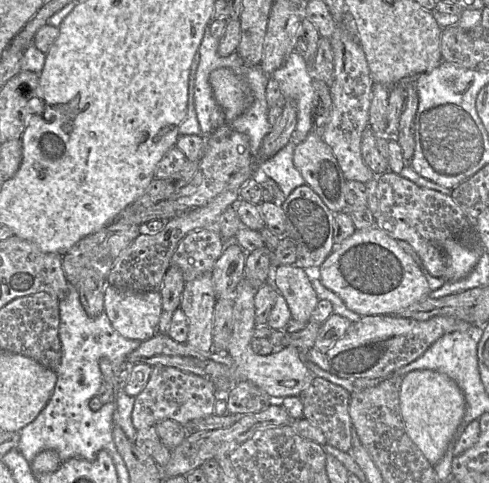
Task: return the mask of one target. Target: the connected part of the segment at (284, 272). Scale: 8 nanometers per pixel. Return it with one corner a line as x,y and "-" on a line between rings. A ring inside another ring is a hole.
291,265
272,267
268,282
285,298
291,317
300,324
307,324
319,299
312,288
308,274
303,268

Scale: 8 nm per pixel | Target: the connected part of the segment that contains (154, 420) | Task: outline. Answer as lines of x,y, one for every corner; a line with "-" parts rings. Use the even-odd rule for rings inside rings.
152,366
151,375
144,389
135,397
132,421
136,430
155,426
158,422
172,419
182,425
214,414
219,397
212,380
205,376
182,371
171,366

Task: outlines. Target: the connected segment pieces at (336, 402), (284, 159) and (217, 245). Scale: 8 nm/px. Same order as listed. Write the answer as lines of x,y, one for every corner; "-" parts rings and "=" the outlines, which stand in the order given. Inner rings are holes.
315,376
300,392
303,416
318,427
326,443
342,451
351,447
350,393
343,387
=
290,139
273,157
259,161
256,166
260,176
268,177
278,184
285,199
296,187
306,183
293,163
296,145
294,140
=
199,228
188,233
177,245
170,263
180,268
185,283
212,272
225,241
219,233

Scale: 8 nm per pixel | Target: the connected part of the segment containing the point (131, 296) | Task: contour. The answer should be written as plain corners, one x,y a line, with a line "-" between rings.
107,283
104,311
121,336
145,341
157,333
162,313
161,294
122,289

